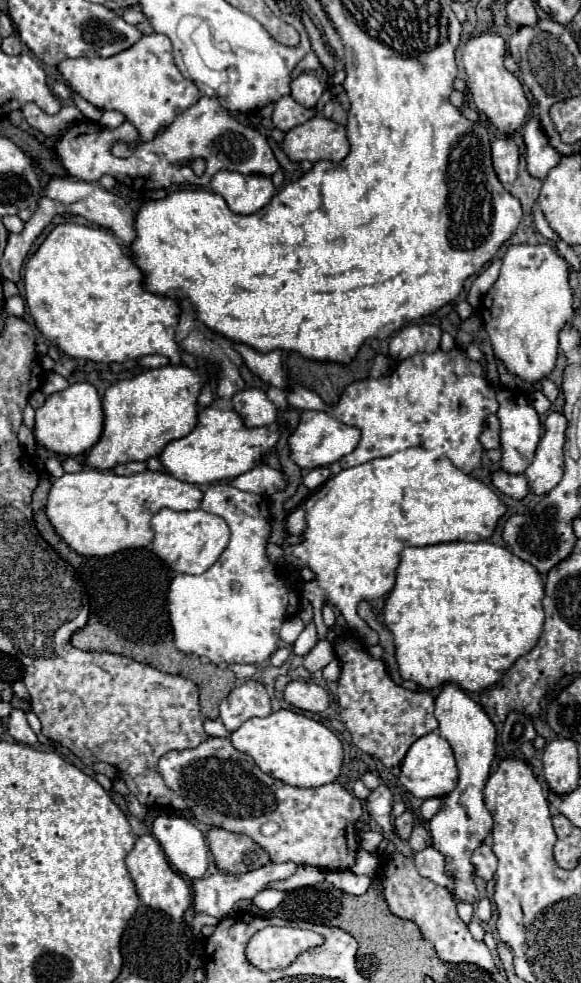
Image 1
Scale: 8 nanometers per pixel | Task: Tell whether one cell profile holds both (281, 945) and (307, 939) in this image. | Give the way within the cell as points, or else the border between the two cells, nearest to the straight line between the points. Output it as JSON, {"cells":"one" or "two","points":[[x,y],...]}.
{"cells":"one","points":[[293,935]]}

